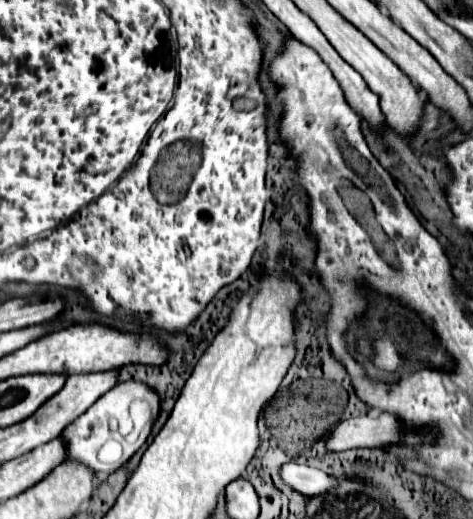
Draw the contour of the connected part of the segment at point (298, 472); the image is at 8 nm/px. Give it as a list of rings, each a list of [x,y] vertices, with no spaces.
[[[295,461],[285,463],[279,469],[279,475],[281,475],[283,483],[287,483],[297,493],[303,493],[305,497],[325,493],[333,485],[331,477],[327,477],[323,471],[309,467],[309,465],[303,465],[303,463],[295,463]]]

